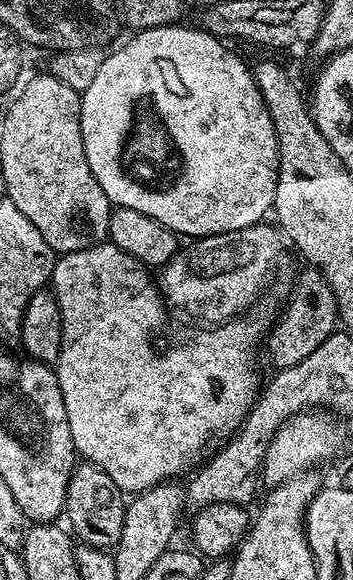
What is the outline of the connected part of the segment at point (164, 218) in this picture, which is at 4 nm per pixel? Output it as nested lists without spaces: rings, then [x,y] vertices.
[[[185,25],[156,27],[136,32],[132,36],[133,40],[123,44],[114,55],[109,53],[104,56],[102,67],[81,97],[81,132],[83,149],[87,153],[87,165],[91,165],[91,173],[95,173],[95,181],[99,181],[103,193],[107,193],[110,204],[136,209],[138,213],[159,221],[167,229],[176,231],[178,236],[218,235],[254,227],[266,218],[265,214],[268,216],[273,210],[277,184],[277,138],[273,122],[253,80],[250,64],[245,64],[235,52],[228,51],[220,43],[222,40],[210,31],[203,31],[196,25],[181,26]]]

